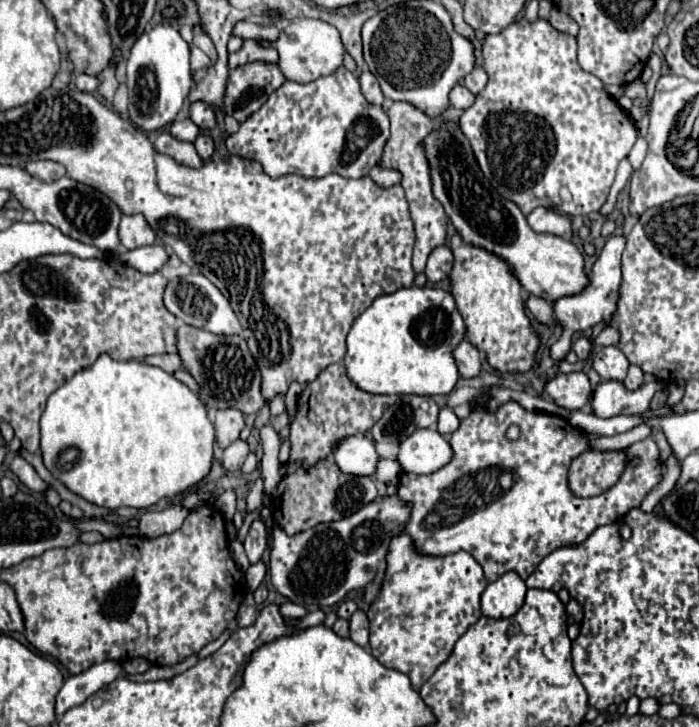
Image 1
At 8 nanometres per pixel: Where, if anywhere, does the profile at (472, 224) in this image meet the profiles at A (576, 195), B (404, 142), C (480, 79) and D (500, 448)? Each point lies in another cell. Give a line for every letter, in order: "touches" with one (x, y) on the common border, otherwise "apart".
A: touches (486, 176)
B: touches (430, 176)
C: apart
D: apart

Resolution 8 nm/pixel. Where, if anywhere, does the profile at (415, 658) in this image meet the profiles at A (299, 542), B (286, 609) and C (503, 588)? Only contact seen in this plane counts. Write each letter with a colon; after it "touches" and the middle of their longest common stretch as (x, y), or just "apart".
A: touches (390, 543)
B: apart
C: touches (480, 600)

